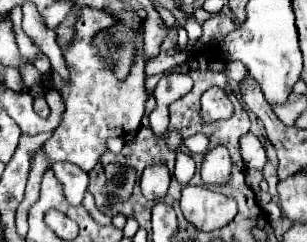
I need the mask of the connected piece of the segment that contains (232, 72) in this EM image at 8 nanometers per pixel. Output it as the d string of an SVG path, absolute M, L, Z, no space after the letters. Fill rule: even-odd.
M227 62L226 76L227 78L232 78L232 80L242 82L242 80L246 78L246 74L244 74L244 64L242 64L242 62Z

